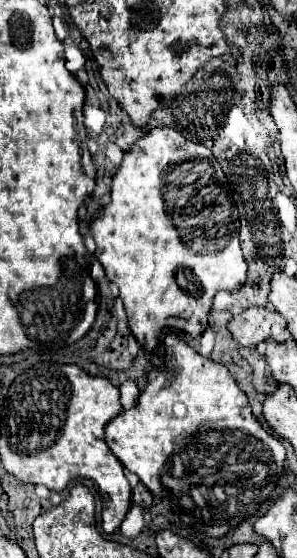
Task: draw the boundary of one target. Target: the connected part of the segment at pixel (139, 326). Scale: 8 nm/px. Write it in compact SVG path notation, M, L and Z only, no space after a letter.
M169 127L151 129L133 145L129 153L125 153L123 165L113 175L111 203L103 207L99 217L91 223L97 243L95 257L103 265L109 281L119 287L129 327L139 345L147 351L157 351L161 331L171 325L177 331L199 337L207 327L207 315L217 291L233 291L245 285L247 263L239 247L239 217L235 203L227 199L207 201L203 195L193 191L193 185L197 181L205 183L211 173L217 175L223 173L223 169L205 145L193 143Z

